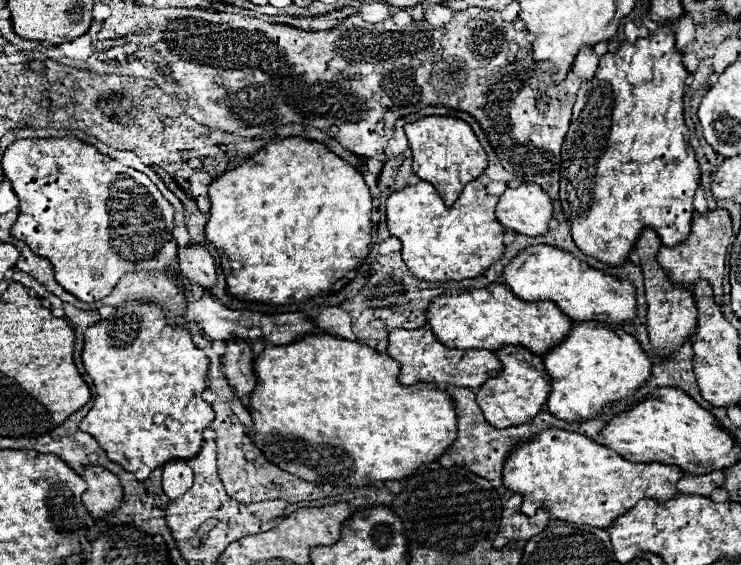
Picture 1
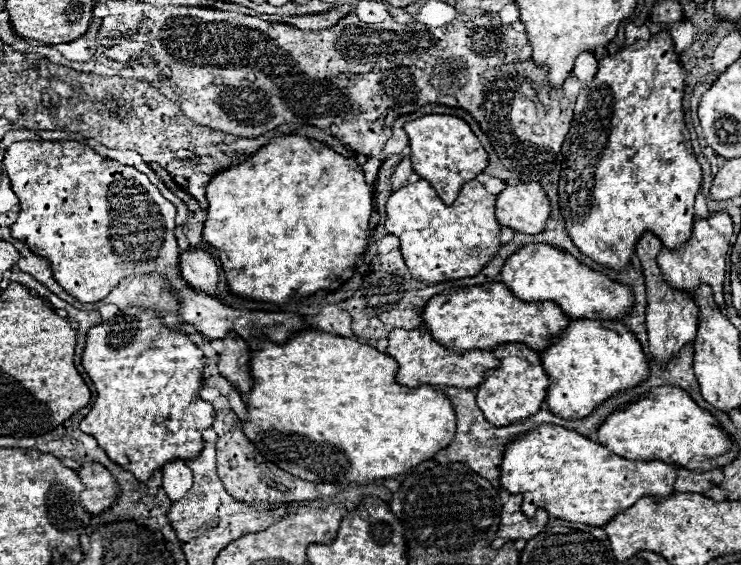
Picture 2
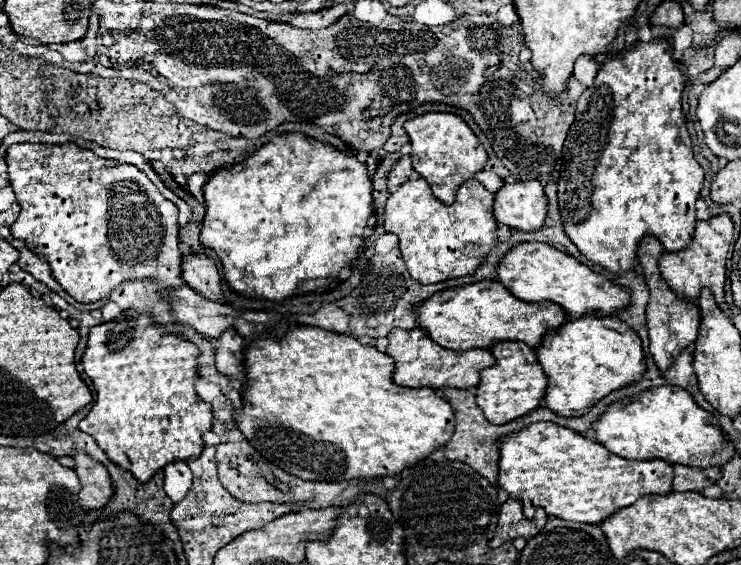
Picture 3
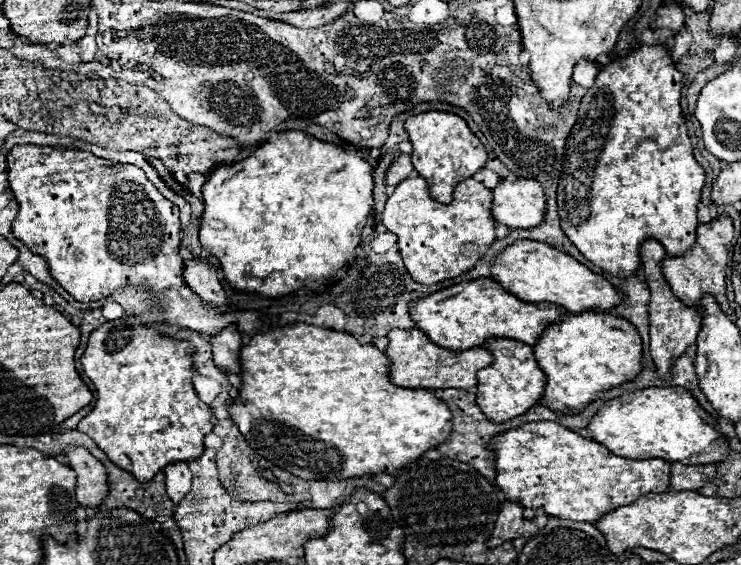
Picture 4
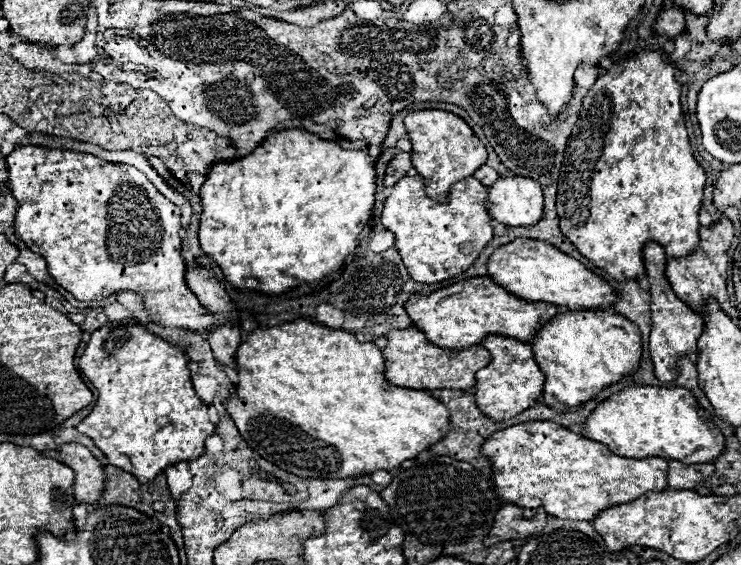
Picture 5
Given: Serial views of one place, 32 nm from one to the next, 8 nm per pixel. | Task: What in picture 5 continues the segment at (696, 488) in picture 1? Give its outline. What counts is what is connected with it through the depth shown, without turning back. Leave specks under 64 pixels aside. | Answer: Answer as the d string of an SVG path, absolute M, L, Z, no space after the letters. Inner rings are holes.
M668 460L668 486L674 490L692 490L696 482L702 482L714 472L714 464L682 464L678 460Z

